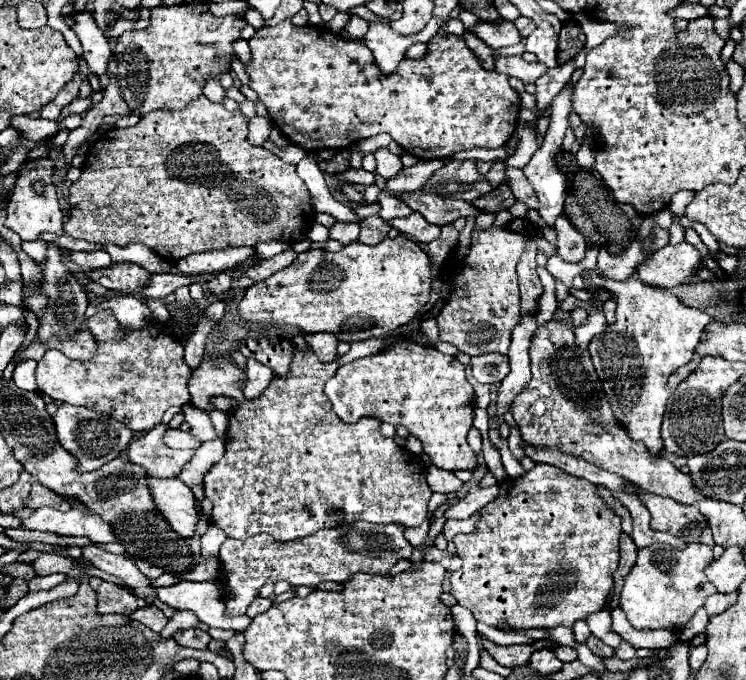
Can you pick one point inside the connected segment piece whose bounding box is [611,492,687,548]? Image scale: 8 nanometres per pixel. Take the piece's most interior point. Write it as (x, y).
(643, 536)

